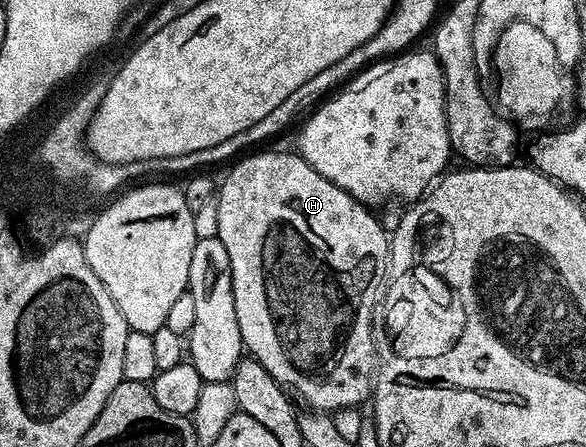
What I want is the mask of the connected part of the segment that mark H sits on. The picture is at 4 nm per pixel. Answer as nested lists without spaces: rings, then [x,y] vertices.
[[[262,151],[259,155],[247,154],[245,157],[239,158],[234,168],[226,175],[226,180],[220,183],[216,191],[216,208],[218,207],[218,231],[216,238],[222,242],[224,249],[228,249],[228,261],[232,265],[232,293],[236,301],[236,321],[240,325],[240,337],[242,338],[242,346],[253,358],[257,359],[260,365],[264,365],[264,369],[268,369],[268,373],[274,380],[289,389],[295,396],[299,395],[307,404],[309,410],[316,412],[333,413],[344,409],[345,407],[358,407],[362,402],[369,400],[372,395],[372,388],[376,378],[376,360],[374,347],[374,312],[379,305],[380,292],[383,290],[384,284],[387,282],[387,264],[390,262],[390,241],[388,238],[387,228],[383,226],[383,220],[371,208],[365,207],[362,203],[357,203],[351,195],[344,193],[344,189],[340,189],[336,185],[332,185],[332,181],[328,181],[328,177],[320,177],[320,173],[316,173],[316,169],[312,169],[312,165],[308,165],[308,161],[304,161],[301,155],[286,151]]]

